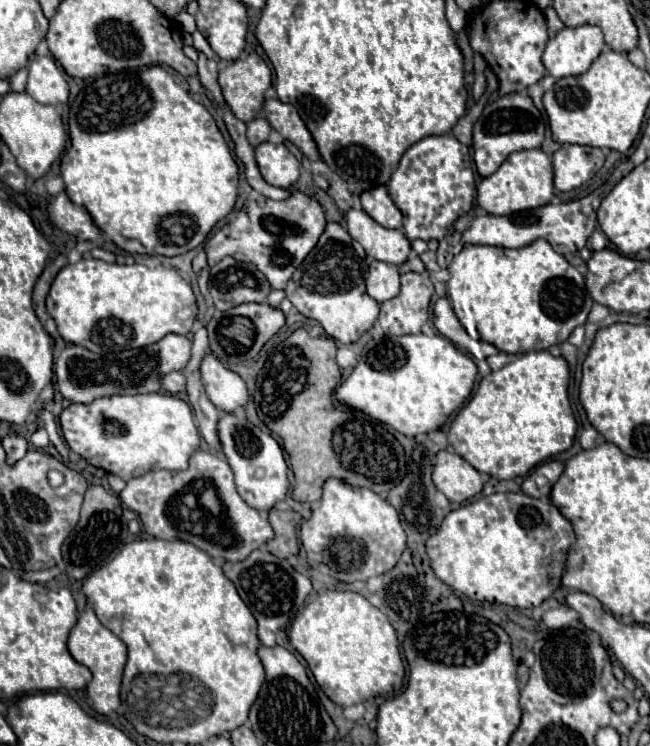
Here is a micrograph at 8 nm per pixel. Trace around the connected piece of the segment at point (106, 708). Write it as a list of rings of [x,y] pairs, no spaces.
[[[88,608],[80,614],[78,624],[72,628],[68,636],[68,650],[76,662],[84,664],[92,672],[92,680],[88,682],[88,688],[86,688],[92,708],[102,716],[108,716],[110,712],[114,712],[120,706],[120,682],[122,682],[124,664],[126,664],[124,642],[120,642],[108,628],[104,628],[98,622],[92,608]]]

